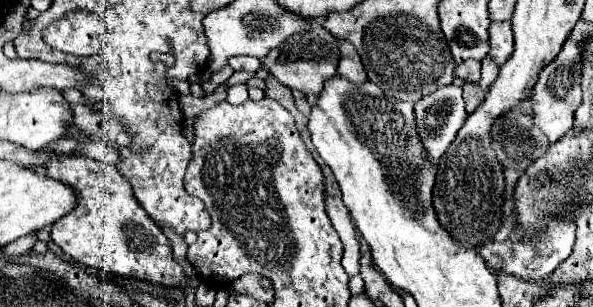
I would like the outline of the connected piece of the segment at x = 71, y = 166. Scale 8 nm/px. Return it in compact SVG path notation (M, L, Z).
M74 155L74 157L64 157L64 161L50 161L50 165L46 167L46 175L72 185L80 197L78 207L52 225L52 241L60 245L66 255L70 255L82 265L96 267L105 275L142 279L142 281L150 281L164 287L178 287L182 283L182 267L172 259L170 241L160 231L160 227L148 217L148 213L142 209L142 205L134 197L130 181L126 181L116 167L100 163L92 157Z

